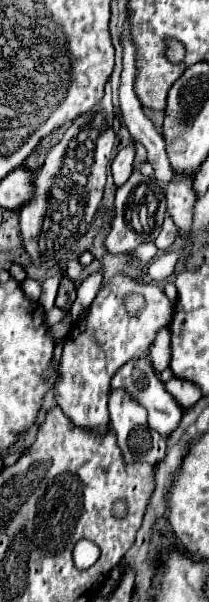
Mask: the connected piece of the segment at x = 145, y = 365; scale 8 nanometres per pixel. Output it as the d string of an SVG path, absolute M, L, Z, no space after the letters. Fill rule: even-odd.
M147 358L123 366L113 376L111 386L127 390L133 396L133 400L145 406L149 412L151 428L159 430L161 436L167 438L179 426L183 410L177 404L177 400L165 390L165 386L157 380L157 374L153 372L153 366ZM135 376L143 376L143 378L135 378Z

